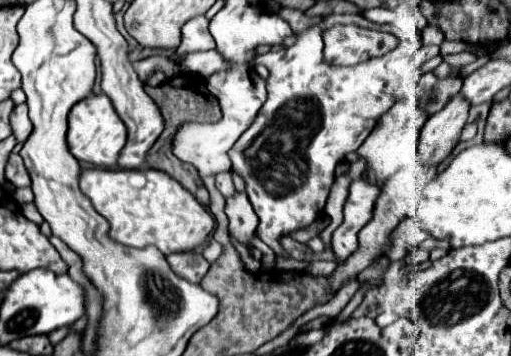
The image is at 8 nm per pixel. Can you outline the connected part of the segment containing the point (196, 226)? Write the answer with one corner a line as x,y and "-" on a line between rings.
93,167
81,171
79,187
97,213
109,221
109,237
121,245
139,249
155,245
163,255
171,255
199,247
215,229
213,215
187,189
161,171
147,167
135,171

